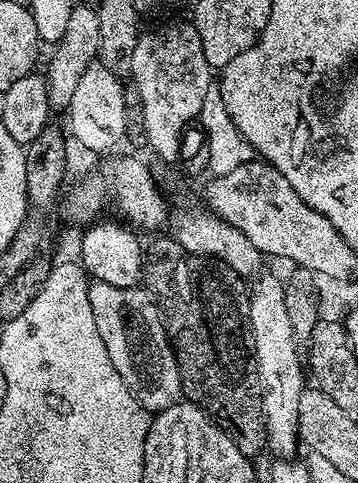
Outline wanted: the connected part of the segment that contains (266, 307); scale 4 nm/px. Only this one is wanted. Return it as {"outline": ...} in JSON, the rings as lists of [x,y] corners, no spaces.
{"outline":[[[263,272],[254,279],[255,287],[250,287],[249,297],[245,302],[247,317],[251,323],[251,339],[255,345],[255,359],[259,369],[259,382],[263,385],[263,414],[267,417],[267,450],[275,453],[279,460],[292,457],[295,446],[300,445],[299,420],[297,418],[297,404],[301,404],[301,396],[305,389],[305,366],[301,361],[301,348],[293,340],[293,324],[289,324],[289,316],[285,313],[284,279],[275,274]]]}

